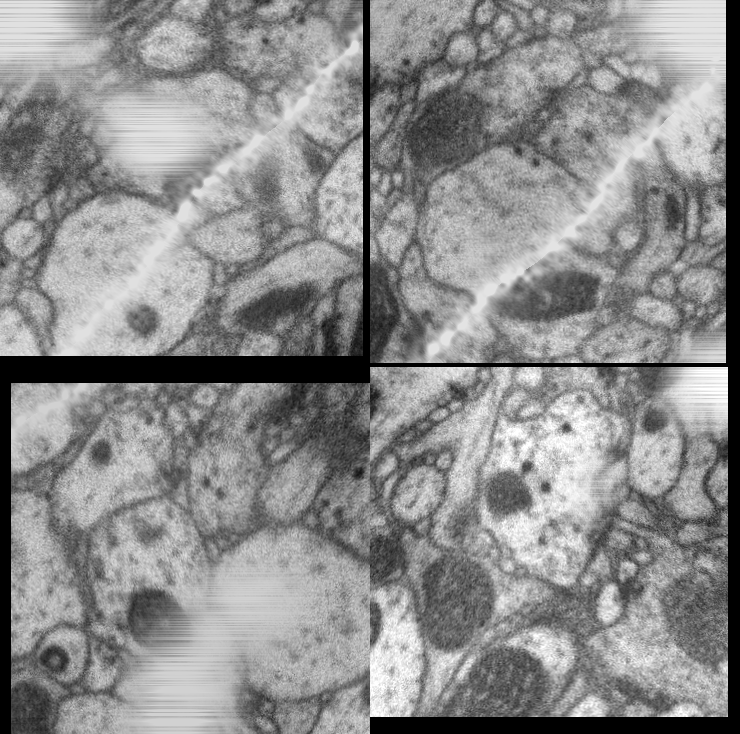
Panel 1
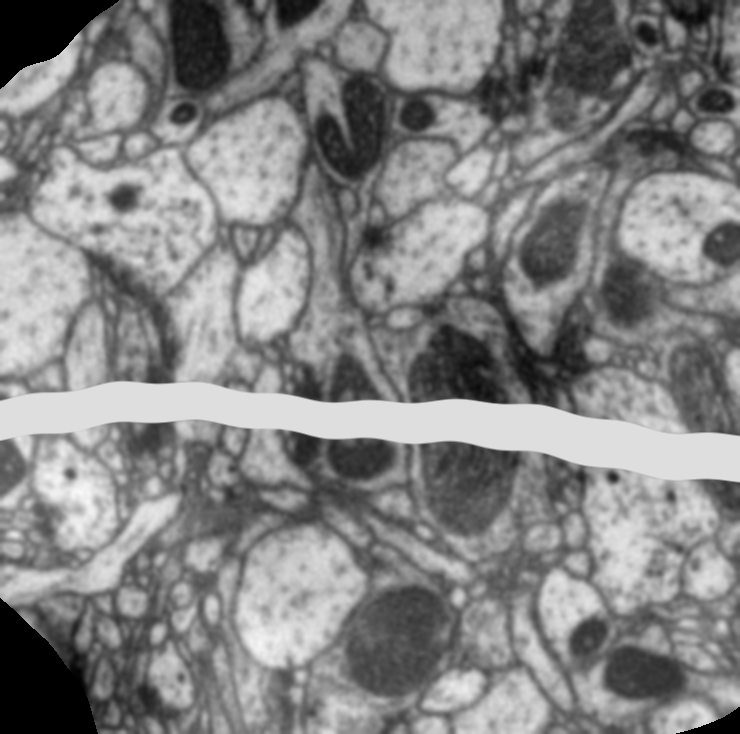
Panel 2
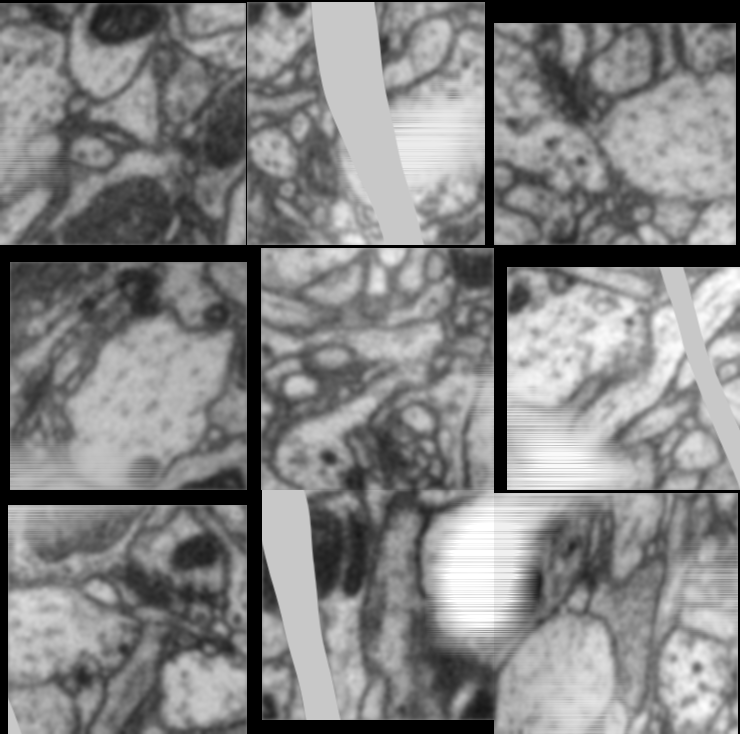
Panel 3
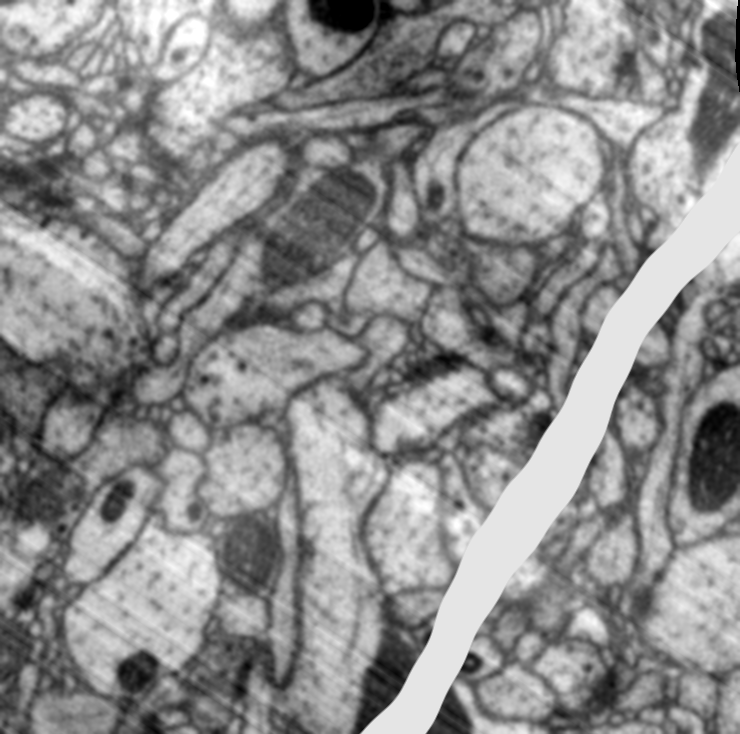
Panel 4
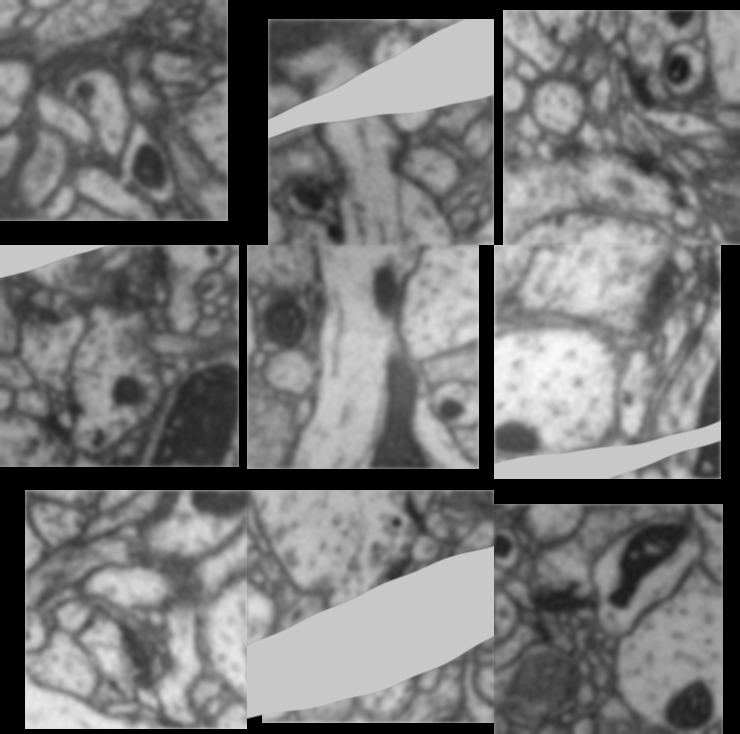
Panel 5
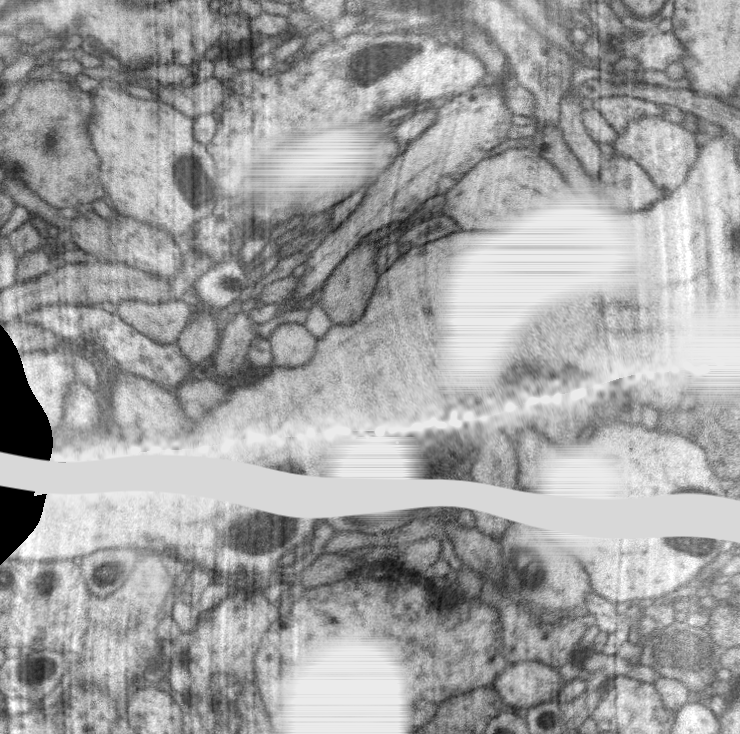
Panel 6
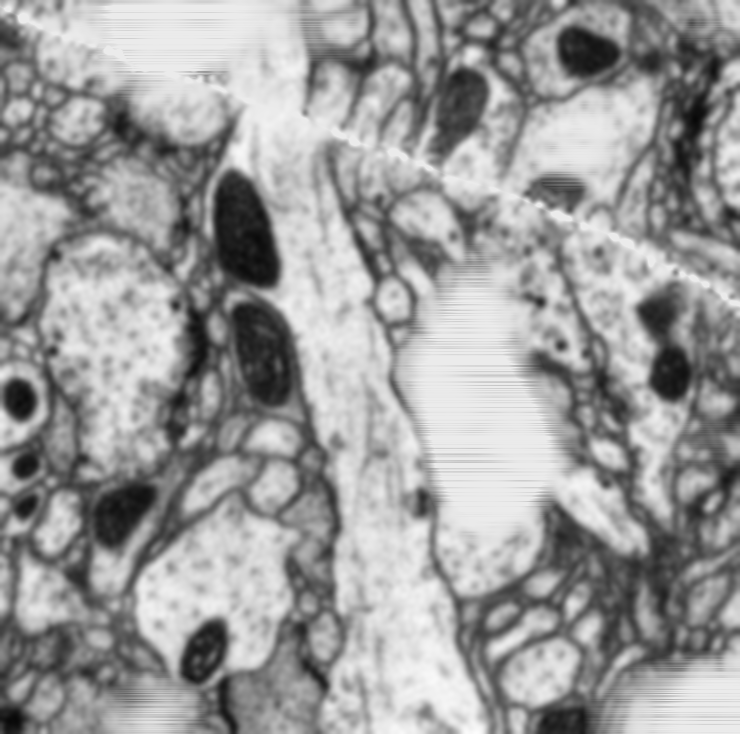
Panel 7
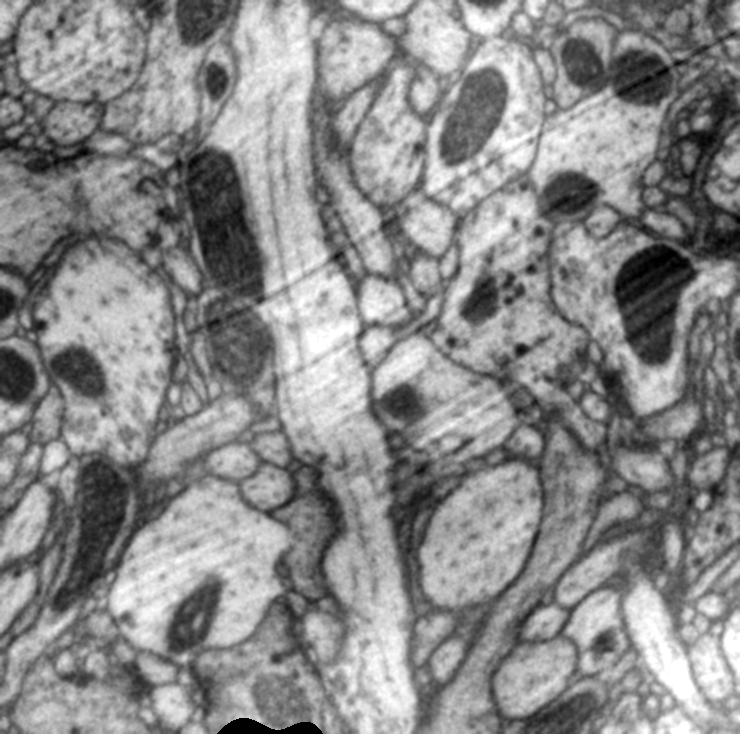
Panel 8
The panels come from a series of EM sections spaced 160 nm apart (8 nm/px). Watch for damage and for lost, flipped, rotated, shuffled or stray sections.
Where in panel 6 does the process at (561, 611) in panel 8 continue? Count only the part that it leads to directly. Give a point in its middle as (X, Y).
(628, 186)

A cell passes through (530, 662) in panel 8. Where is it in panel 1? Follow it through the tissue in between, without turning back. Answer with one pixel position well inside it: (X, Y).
(91, 727)

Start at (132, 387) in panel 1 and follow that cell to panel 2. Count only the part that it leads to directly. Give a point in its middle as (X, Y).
(221, 470)

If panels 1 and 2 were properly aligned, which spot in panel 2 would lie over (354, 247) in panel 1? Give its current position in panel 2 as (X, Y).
(257, 86)

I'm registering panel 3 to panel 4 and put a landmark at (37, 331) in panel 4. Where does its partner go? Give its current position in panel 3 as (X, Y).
(562, 381)

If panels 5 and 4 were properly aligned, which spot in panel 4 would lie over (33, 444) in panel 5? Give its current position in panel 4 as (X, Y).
(528, 435)

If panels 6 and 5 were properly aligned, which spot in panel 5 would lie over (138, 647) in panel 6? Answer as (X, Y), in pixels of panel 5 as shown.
(622, 100)

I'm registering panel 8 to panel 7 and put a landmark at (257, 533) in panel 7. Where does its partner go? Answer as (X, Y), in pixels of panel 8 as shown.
(230, 530)

